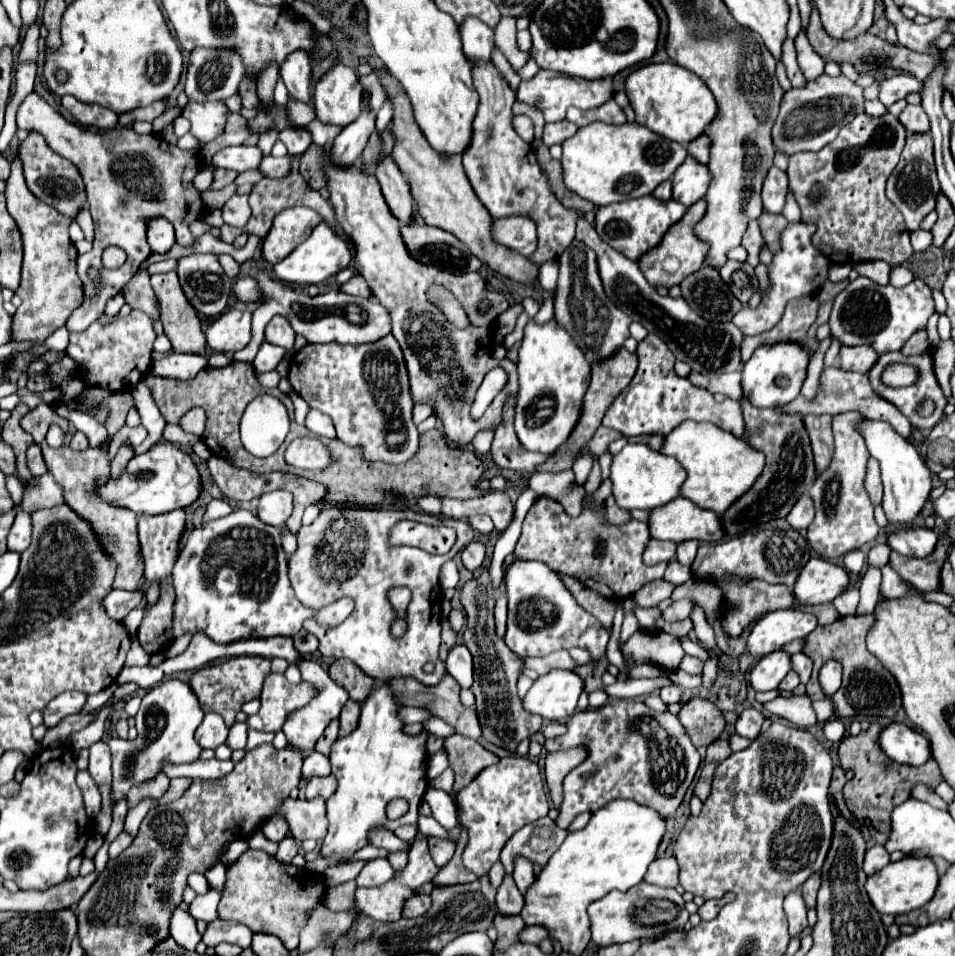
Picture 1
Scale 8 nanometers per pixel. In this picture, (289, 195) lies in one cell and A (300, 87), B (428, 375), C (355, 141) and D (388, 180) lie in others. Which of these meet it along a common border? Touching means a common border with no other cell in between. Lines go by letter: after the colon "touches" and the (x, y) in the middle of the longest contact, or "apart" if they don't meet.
A: apart
B: touches (333, 212)
C: apart
D: apart

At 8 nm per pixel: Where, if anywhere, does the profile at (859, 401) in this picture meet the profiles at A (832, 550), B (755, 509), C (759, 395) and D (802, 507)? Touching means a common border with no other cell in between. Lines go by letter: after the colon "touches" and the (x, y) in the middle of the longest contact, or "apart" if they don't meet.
A: touches (849, 411)
B: touches (791, 412)
C: touches (789, 403)
D: apart

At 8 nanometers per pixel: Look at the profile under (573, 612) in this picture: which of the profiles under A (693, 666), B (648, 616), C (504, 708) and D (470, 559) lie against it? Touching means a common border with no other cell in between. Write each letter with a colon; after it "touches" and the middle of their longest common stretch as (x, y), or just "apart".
A: apart
B: apart
C: touches (511, 649)
D: apart

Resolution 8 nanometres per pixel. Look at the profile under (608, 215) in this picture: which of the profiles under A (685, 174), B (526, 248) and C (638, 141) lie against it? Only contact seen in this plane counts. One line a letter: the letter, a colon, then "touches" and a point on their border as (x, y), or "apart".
A: touches (679, 202)
B: apart
C: touches (624, 200)

